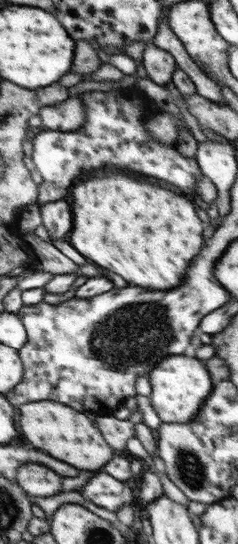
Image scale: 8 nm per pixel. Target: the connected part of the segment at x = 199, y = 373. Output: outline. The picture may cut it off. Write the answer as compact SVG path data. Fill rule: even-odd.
M169 356L165 364L159 364L152 369L149 381L153 388L149 397L163 422L191 423L213 387L213 380L205 364L196 357L187 356Z

